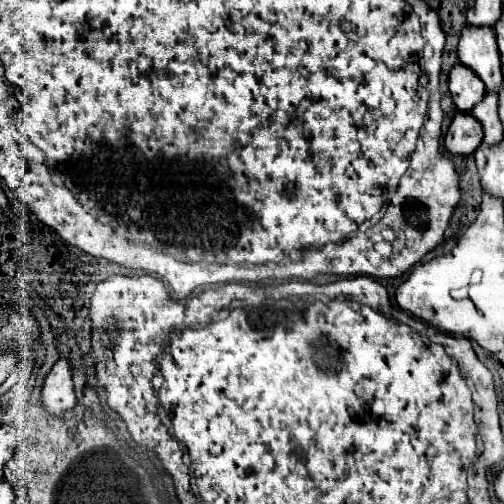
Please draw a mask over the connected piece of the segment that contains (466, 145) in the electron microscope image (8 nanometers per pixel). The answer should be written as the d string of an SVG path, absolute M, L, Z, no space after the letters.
M456 113L446 137L444 147L452 155L472 155L482 143L482 127L470 113Z

